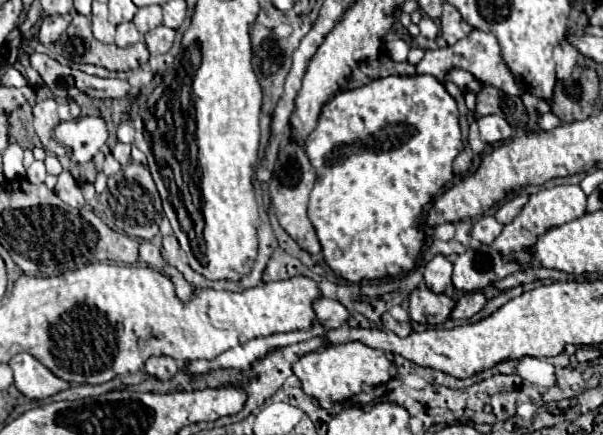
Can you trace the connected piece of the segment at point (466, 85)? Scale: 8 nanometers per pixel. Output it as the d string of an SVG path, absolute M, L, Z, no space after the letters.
M450 69L450 71L446 73L446 79L444 79L444 81L452 81L452 83L456 83L460 89L464 89L464 91L474 91L474 89L480 87L480 81L478 81L472 73L468 73L468 71L464 71L464 69Z

